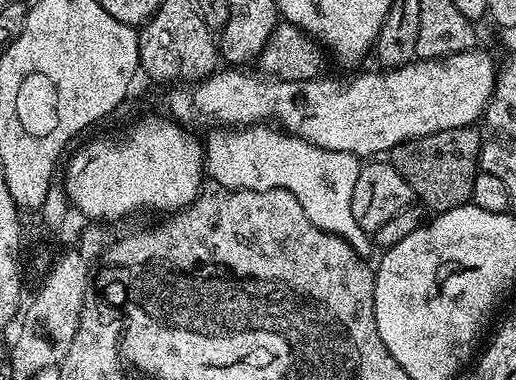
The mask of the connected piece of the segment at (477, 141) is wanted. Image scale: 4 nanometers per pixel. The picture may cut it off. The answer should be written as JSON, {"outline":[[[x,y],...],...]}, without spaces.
{"outline":[[[468,126],[465,128],[441,130],[440,132],[429,134],[428,136],[422,136],[416,140],[404,140],[403,143],[391,149],[389,153],[389,163],[399,171],[401,178],[405,178],[405,182],[409,182],[412,193],[414,193],[418,199],[420,196],[420,198],[424,200],[422,203],[426,205],[428,209],[430,209],[429,207],[432,208],[432,213],[448,212],[454,208],[459,208],[463,204],[471,203],[473,182],[481,171],[479,166],[479,151],[483,149],[485,143],[485,136],[482,136],[477,129],[478,127]]]}

